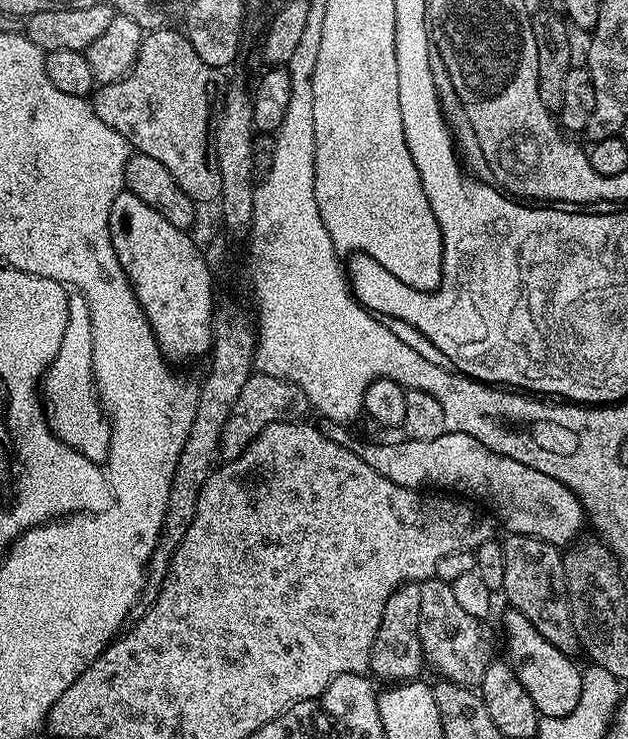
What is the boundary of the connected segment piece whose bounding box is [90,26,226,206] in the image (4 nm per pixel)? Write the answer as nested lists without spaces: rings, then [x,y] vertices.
[[[168,27],[151,29],[132,71],[118,82],[99,85],[90,103],[110,130],[118,130],[139,155],[162,162],[188,197],[204,206],[219,201],[222,190],[212,133],[216,117],[224,110],[225,73],[206,66],[183,31]]]

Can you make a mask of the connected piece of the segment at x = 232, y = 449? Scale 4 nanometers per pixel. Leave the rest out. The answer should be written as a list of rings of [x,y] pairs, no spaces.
[[[256,372],[246,382],[246,386],[242,386],[242,394],[238,394],[238,402],[234,402],[234,410],[230,410],[230,418],[226,418],[226,426],[222,428],[222,438],[220,439],[219,459],[227,462],[238,458],[238,454],[242,454],[246,450],[246,446],[250,442],[254,442],[254,438],[258,438],[258,434],[262,434],[262,430],[266,430],[266,426],[283,420],[303,421],[307,417],[304,416],[307,412],[310,412],[310,405],[306,394],[299,386],[286,382],[282,378],[274,378],[270,374]]]

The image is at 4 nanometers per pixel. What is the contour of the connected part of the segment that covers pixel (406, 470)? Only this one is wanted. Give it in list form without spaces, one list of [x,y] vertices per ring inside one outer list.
[[[446,431],[442,438],[431,442],[399,439],[393,444],[359,445],[362,462],[378,470],[382,478],[398,482],[398,486],[420,490],[425,487],[423,484],[433,484],[436,490],[457,488],[465,492],[460,493],[465,497],[476,495],[480,500],[488,499],[495,519],[499,523],[501,520],[509,528],[507,531],[517,536],[536,536],[557,546],[568,546],[579,537],[576,535],[580,527],[586,524],[580,499],[565,484],[542,474],[542,470],[534,470],[534,466],[526,466],[482,446],[482,442],[470,438],[470,434]]]

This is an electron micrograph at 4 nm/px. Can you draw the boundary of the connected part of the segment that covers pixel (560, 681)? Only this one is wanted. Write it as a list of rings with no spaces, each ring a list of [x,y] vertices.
[[[508,610],[504,616],[504,630],[508,634],[507,663],[515,668],[518,682],[522,682],[524,688],[534,690],[537,713],[541,717],[570,714],[570,710],[578,706],[578,698],[582,694],[584,673],[581,665],[576,665],[569,653],[546,642],[546,638],[534,630],[534,622],[530,622],[526,614]]]

